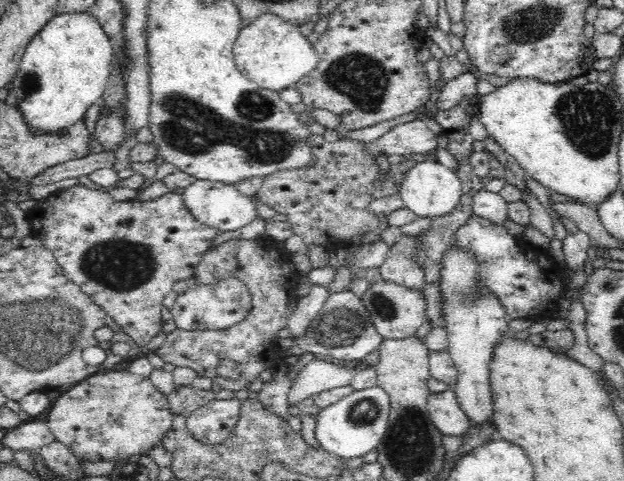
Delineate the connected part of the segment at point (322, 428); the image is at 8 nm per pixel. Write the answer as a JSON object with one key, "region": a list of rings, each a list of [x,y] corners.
{"region":[[[378,385],[351,392],[335,403],[321,409],[316,417],[315,437],[322,449],[340,459],[364,456],[380,444],[386,434],[390,415],[390,399],[387,392]]]}

